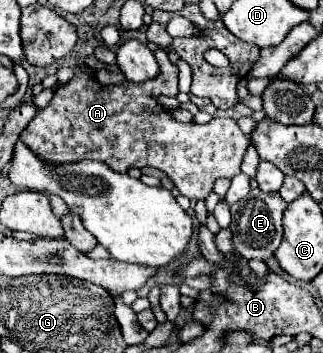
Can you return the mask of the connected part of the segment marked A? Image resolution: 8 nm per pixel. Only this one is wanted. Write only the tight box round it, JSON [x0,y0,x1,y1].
[21,49,251,199]

